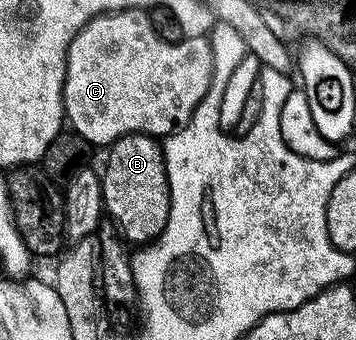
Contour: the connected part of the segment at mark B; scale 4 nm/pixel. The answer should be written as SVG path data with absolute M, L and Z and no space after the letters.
M126 134L112 142L106 154L107 163L101 166L106 217L128 243L154 242L169 220L171 207L162 145L149 134Z

